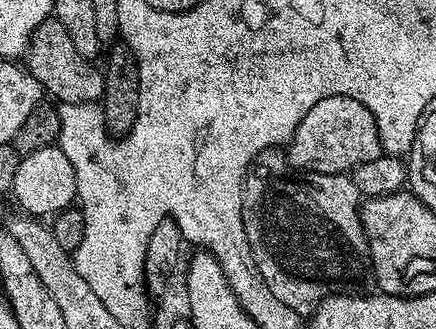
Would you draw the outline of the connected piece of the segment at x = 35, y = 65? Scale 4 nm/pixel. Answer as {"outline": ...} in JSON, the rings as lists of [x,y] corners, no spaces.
{"outline":[[[55,20],[40,23],[26,55],[26,69],[28,73],[34,75],[41,88],[60,104],[78,104],[86,106],[96,104],[101,101],[104,94],[104,75],[101,67],[93,64],[89,59],[74,48],[74,40],[70,40],[70,32],[62,28],[62,24]]]}

